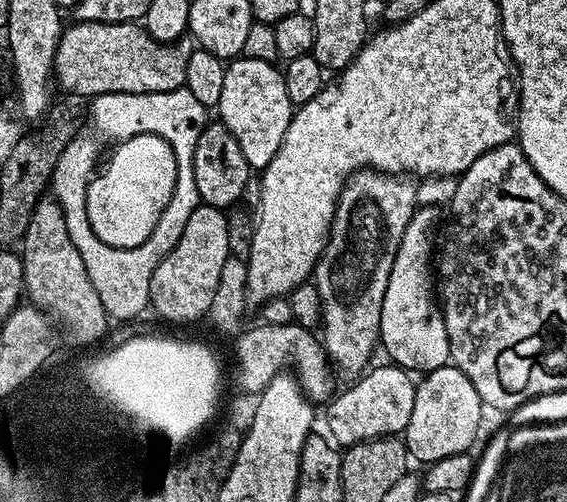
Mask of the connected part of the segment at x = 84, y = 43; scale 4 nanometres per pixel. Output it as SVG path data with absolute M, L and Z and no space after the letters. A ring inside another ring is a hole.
M82 20L73 22L61 34L57 53L53 59L53 76L58 89L73 96L92 98L126 92L170 92L184 88L187 78L187 61L195 47L192 36L184 34L169 43L161 43L148 35L140 23L109 24Z

